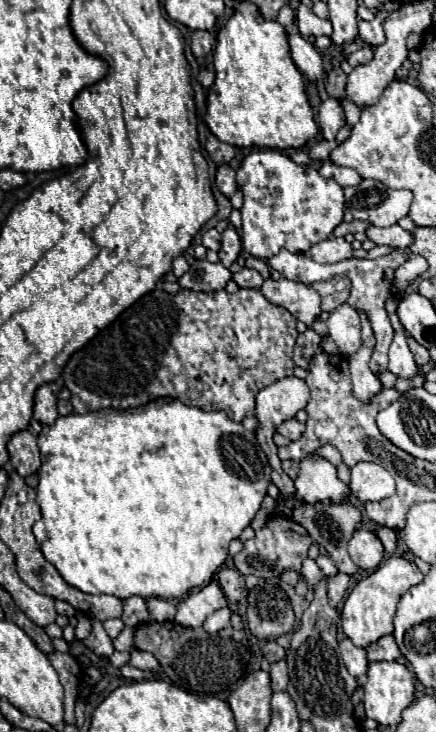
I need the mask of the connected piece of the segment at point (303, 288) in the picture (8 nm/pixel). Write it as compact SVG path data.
M264 280L262 284L262 294L276 306L286 308L292 312L296 320L302 320L306 326L312 326L312 322L320 316L322 308L322 298L320 294L304 282L294 282L294 280Z

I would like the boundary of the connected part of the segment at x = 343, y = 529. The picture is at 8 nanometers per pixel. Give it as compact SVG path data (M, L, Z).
M326 502L302 504L300 508L294 510L294 520L308 530L312 540L316 540L320 546L324 546L328 550L328 556L334 560L338 572L344 572L344 574L352 576L358 570L358 566L350 560L350 556L346 552L346 544L352 538L356 524L360 522L360 510L352 502L340 502L340 504L326 504Z

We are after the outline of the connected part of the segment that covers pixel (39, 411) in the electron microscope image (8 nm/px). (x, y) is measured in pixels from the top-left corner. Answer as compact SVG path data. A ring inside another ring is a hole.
M50 382L50 384L42 384L36 390L34 396L34 418L42 424L54 424L54 420L58 418L58 392L62 390L62 386L58 382Z

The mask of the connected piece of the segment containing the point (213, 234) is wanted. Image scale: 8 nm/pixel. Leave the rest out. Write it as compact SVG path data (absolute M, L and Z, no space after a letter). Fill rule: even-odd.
M206 230L204 234L202 234L202 246L206 246L208 250L220 250L220 234L218 234L218 230Z

